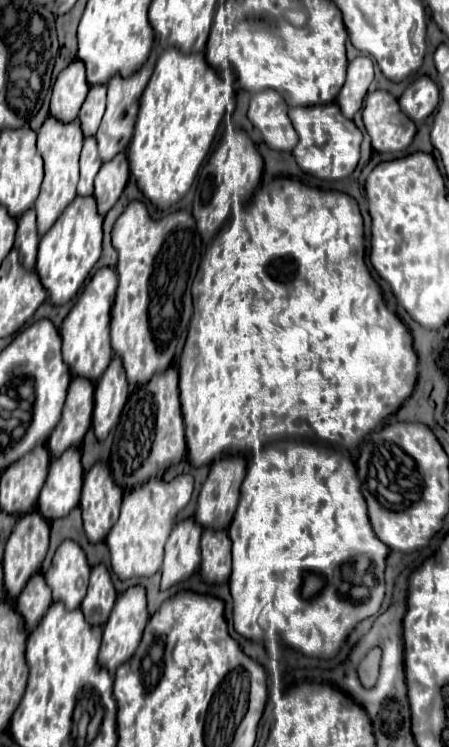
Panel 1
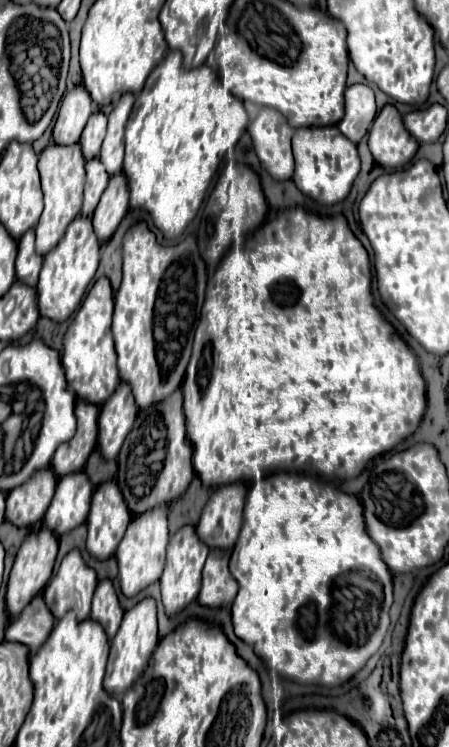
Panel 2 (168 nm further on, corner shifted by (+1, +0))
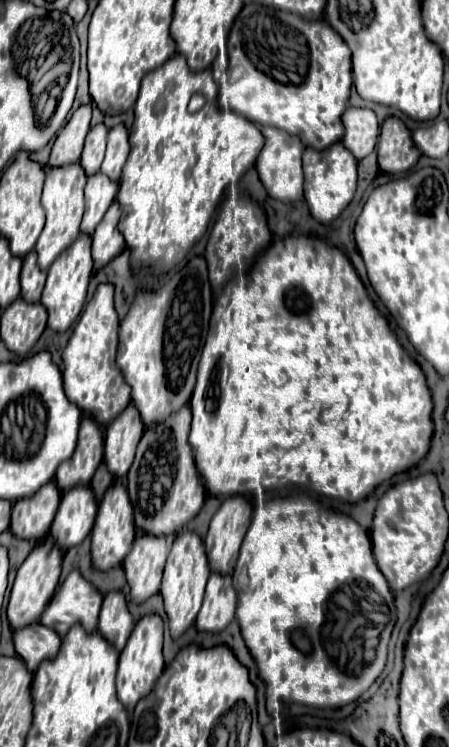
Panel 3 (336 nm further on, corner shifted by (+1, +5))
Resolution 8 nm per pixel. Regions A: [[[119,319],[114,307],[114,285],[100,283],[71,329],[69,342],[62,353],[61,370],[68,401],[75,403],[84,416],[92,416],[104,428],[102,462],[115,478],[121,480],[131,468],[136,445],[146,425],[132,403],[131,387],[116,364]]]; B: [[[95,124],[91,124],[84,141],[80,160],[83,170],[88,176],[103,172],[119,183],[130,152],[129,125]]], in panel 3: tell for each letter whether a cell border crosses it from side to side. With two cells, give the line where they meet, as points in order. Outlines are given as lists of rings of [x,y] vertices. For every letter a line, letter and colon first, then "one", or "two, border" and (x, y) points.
A: two, border (131, 402), (117, 414), (103, 427)
B: two, border (109, 125), (105, 137), (104, 155), (99, 167), (100, 171)

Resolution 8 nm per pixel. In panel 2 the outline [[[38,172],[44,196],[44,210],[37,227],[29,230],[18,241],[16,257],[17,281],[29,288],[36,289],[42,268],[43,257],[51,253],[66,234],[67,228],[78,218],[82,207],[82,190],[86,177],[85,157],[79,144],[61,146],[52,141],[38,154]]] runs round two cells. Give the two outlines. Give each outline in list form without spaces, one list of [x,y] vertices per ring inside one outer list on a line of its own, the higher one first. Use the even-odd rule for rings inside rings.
[[[52,141],[38,154],[38,172],[44,196],[44,210],[34,229],[37,254],[51,253],[66,234],[67,228],[78,218],[82,207],[82,190],[86,177],[85,157],[79,144],[61,146]]]
[[[29,230],[18,241],[16,257],[17,281],[36,289],[42,268],[43,257],[37,254],[34,230]]]

